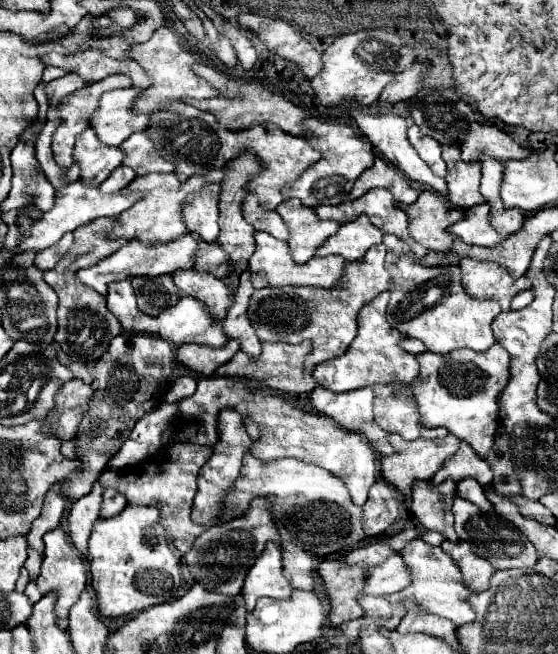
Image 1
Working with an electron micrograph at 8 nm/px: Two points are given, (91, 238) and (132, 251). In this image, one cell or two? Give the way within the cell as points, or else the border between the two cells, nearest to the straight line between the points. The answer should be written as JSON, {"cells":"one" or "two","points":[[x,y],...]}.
{"cells":"two","points":[[77,275],[81,268],[97,264],[99,260],[113,254],[113,252],[116,252],[128,241]]}

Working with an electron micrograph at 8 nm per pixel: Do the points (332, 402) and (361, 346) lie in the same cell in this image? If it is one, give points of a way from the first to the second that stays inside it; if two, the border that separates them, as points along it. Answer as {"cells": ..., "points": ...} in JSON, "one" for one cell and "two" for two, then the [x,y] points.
{"cells":"two","points":[[318,385],[331,390],[331,392],[338,393],[366,387],[372,388],[375,393],[375,422],[385,432],[390,433]]}

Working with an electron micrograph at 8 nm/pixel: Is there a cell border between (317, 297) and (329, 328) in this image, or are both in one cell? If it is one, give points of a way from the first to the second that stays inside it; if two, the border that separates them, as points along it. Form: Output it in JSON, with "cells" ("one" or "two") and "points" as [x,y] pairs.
{"cells":"one","points":[[323,314]]}

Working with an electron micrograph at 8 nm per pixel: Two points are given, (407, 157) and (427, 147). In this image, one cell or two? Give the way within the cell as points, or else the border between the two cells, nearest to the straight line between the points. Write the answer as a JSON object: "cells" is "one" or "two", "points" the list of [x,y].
{"cells":"two","points":[[410,123],[408,125],[408,137],[413,148],[419,153],[421,160],[433,171],[433,174],[444,178]]}

